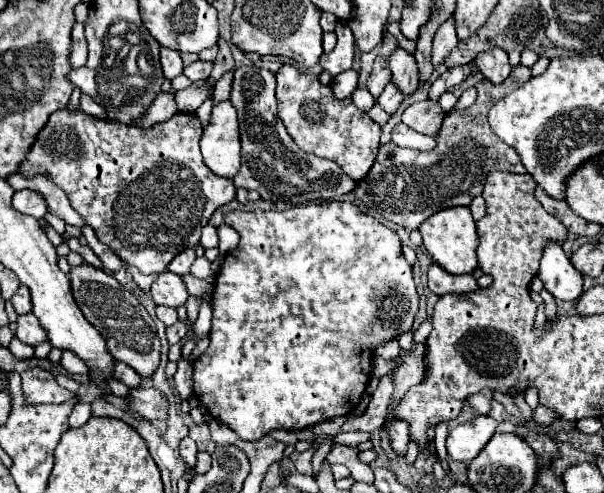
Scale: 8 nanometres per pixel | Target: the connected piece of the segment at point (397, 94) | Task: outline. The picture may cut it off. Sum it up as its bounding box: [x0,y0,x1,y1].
[378,82,404,114]

